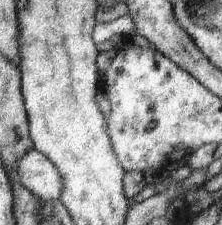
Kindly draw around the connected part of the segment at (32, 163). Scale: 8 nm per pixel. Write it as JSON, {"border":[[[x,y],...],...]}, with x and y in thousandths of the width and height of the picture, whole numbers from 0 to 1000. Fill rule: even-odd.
{"border":[[[158,658],[81,716],[99,818],[189,893],[248,893],[284,867],[284,791],[252,733]]]}

